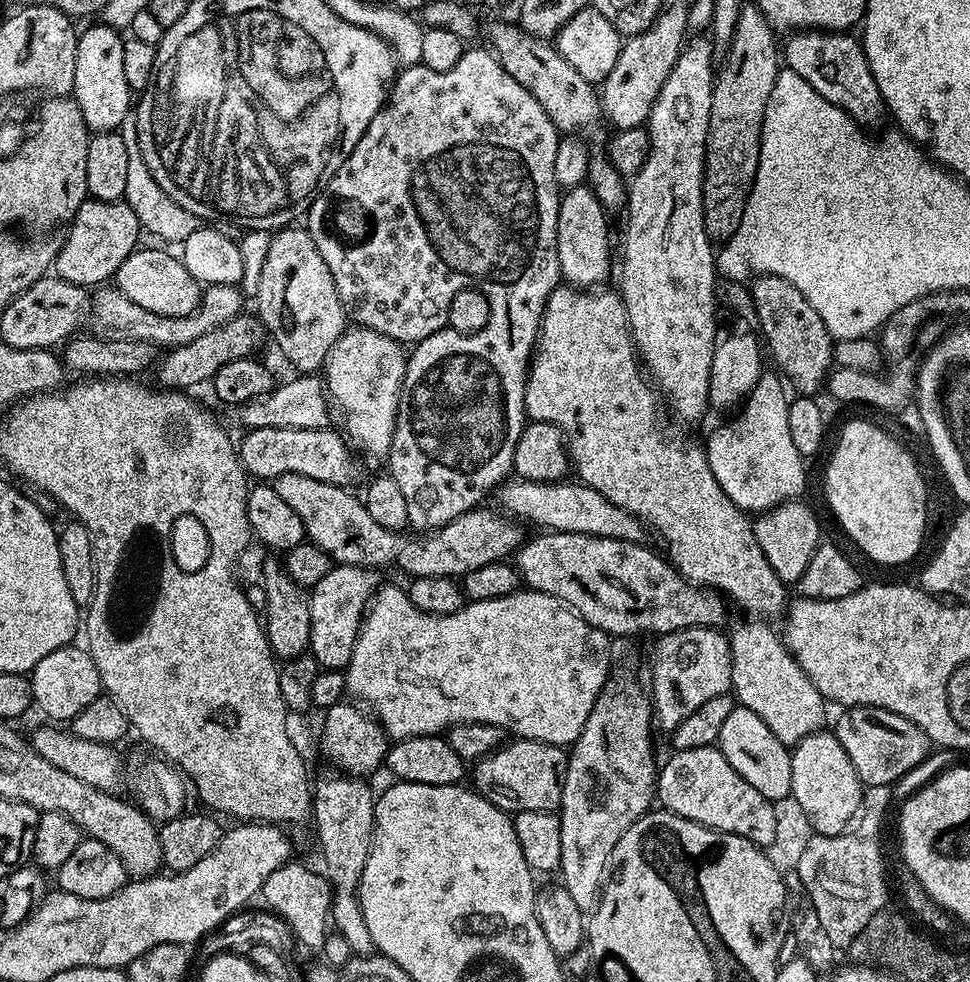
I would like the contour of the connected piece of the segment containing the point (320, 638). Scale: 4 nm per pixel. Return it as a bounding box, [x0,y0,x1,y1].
[310,564,378,670]

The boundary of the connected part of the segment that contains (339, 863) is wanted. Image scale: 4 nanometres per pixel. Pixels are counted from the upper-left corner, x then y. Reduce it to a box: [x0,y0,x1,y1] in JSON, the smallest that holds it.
[312,774,377,956]

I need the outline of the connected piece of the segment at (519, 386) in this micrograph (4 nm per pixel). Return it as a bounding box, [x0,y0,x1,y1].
[306,47,562,530]

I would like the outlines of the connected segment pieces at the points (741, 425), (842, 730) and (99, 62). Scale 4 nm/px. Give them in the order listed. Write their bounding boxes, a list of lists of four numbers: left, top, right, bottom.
[[706,375,808,514],[834,708,930,786],[72,22,134,133]]

